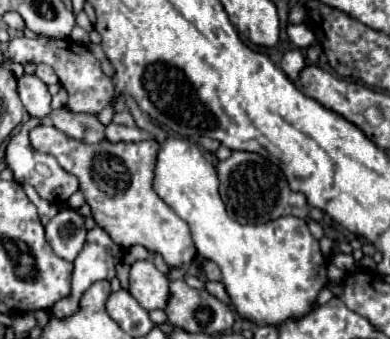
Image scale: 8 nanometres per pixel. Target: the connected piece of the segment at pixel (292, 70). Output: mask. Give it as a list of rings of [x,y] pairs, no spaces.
[[[291,49],[281,59],[281,69],[287,73],[291,81],[299,79],[299,71],[305,67],[305,55],[301,49]]]

